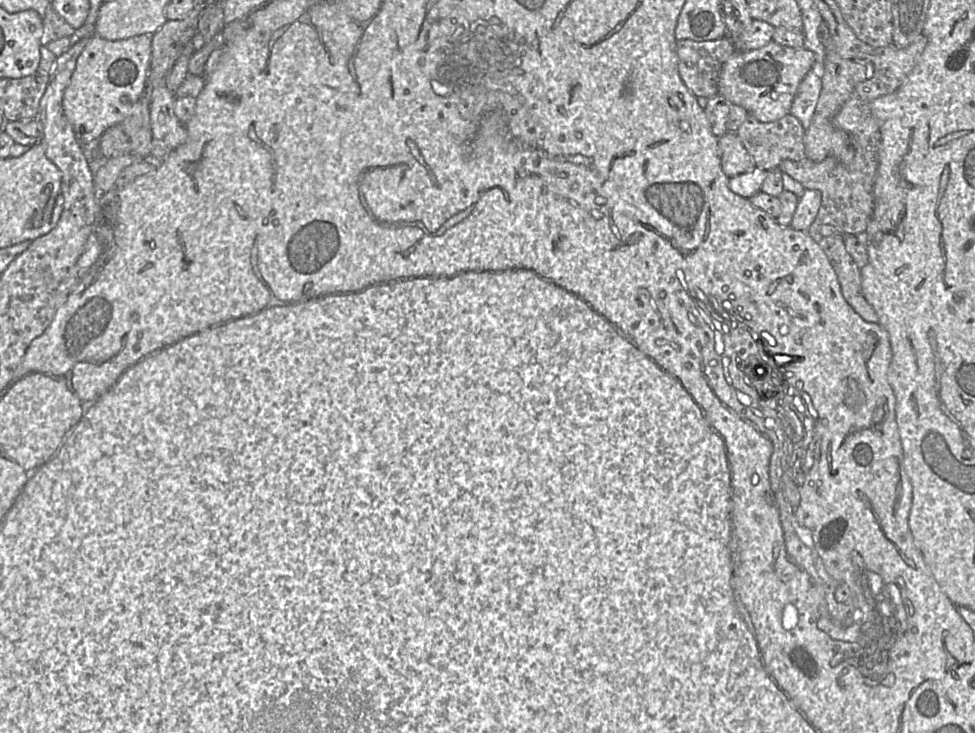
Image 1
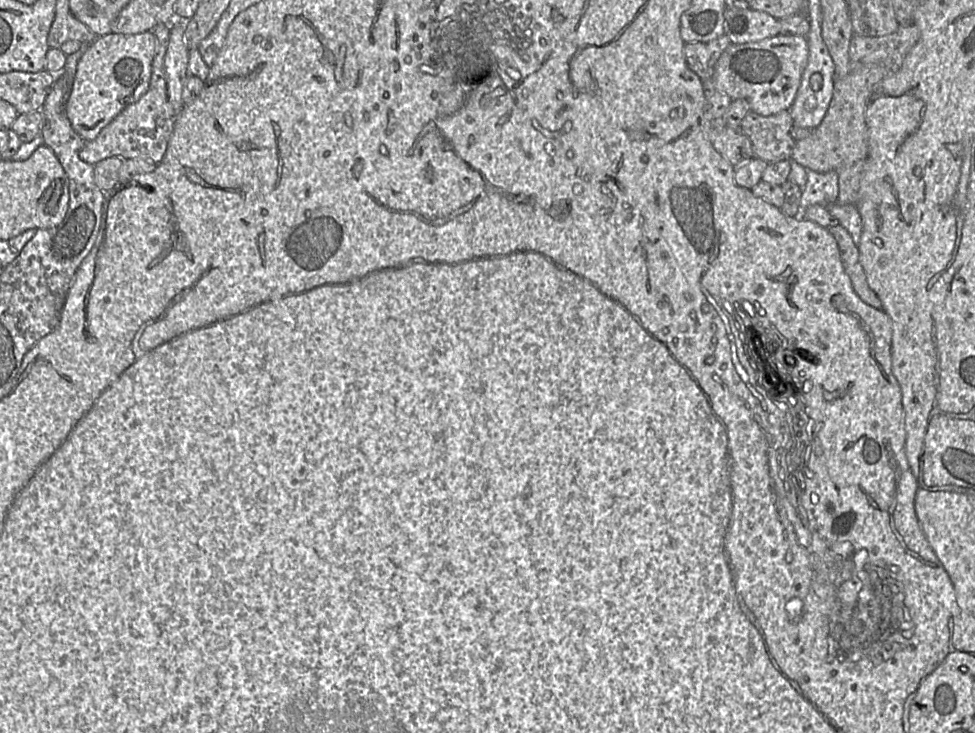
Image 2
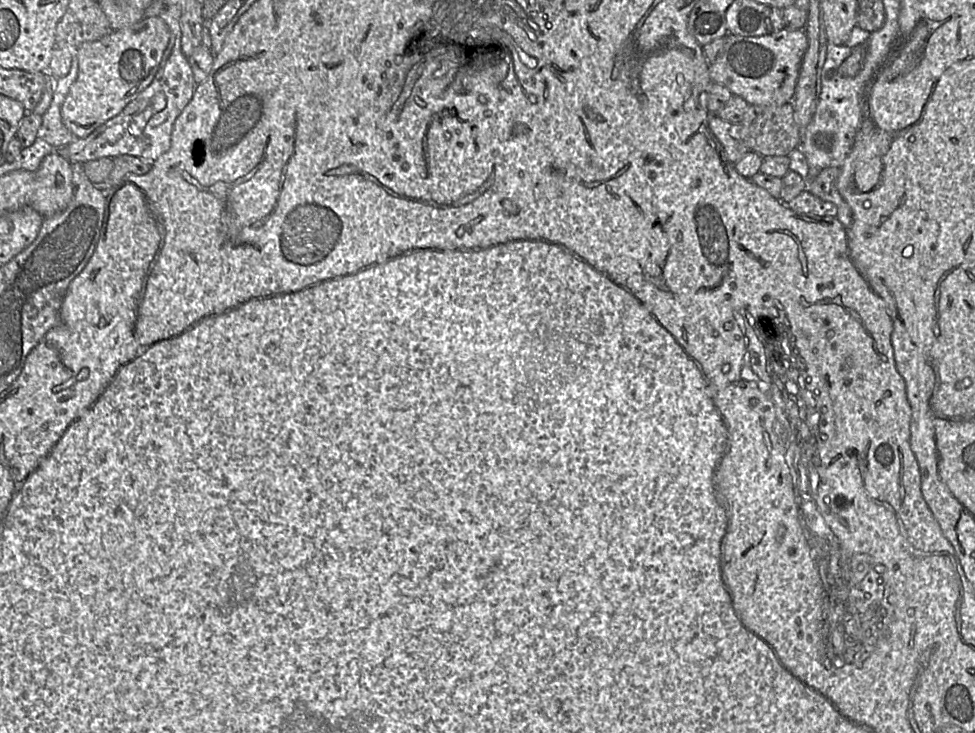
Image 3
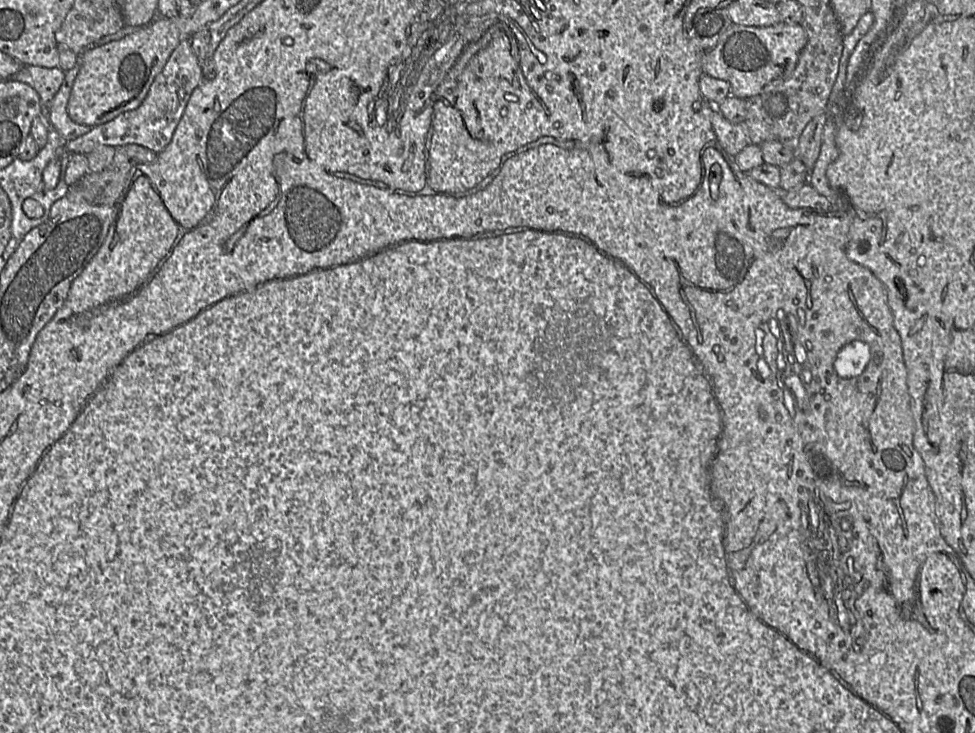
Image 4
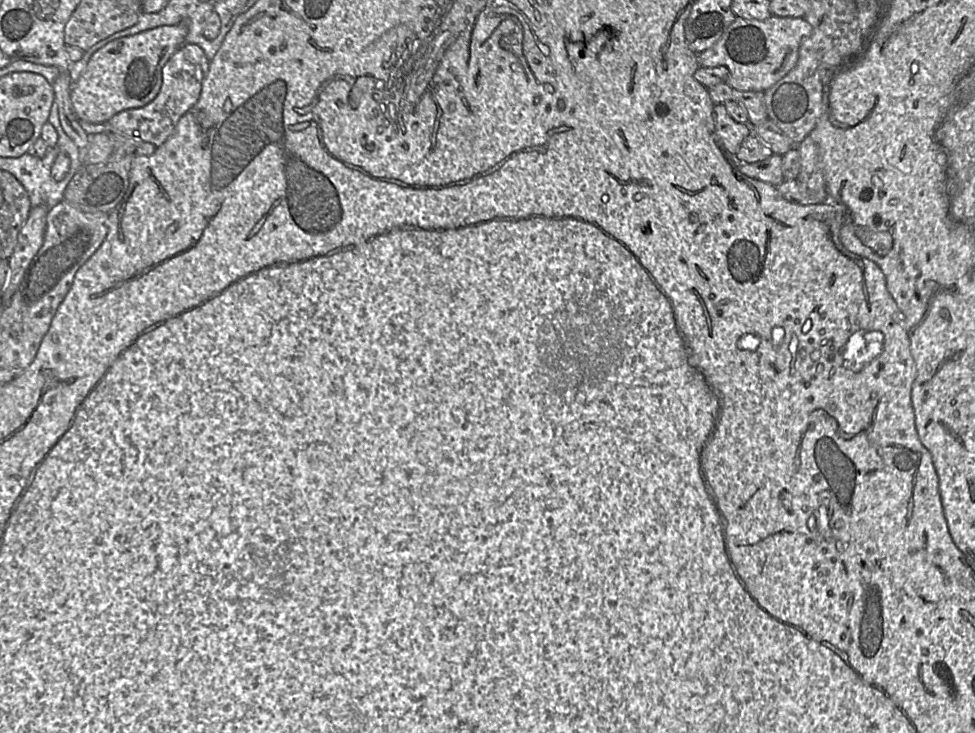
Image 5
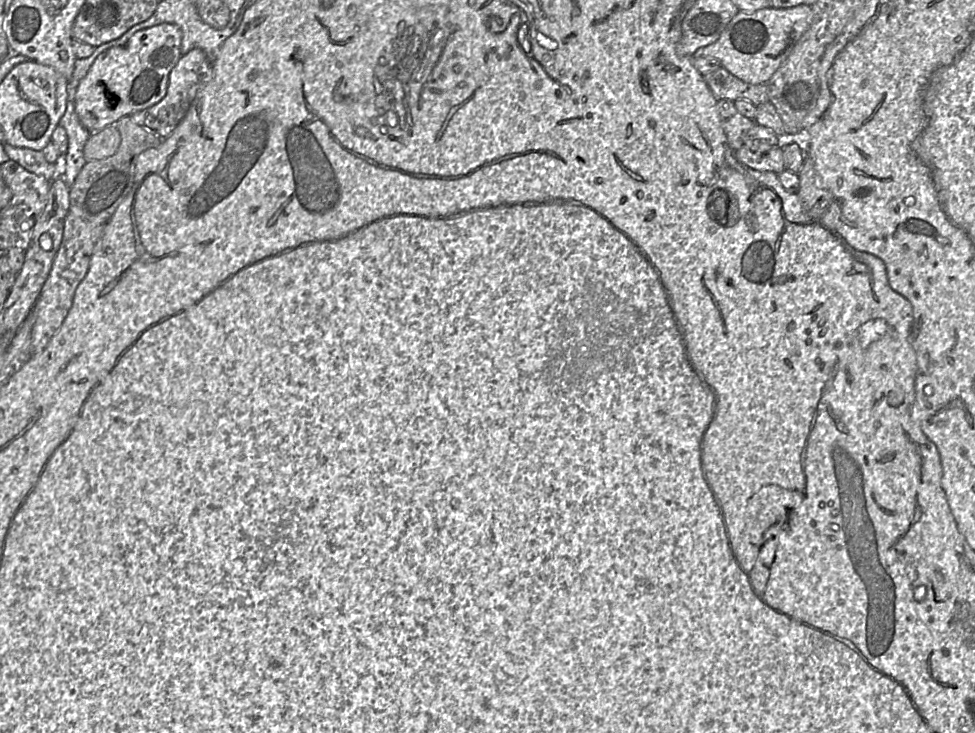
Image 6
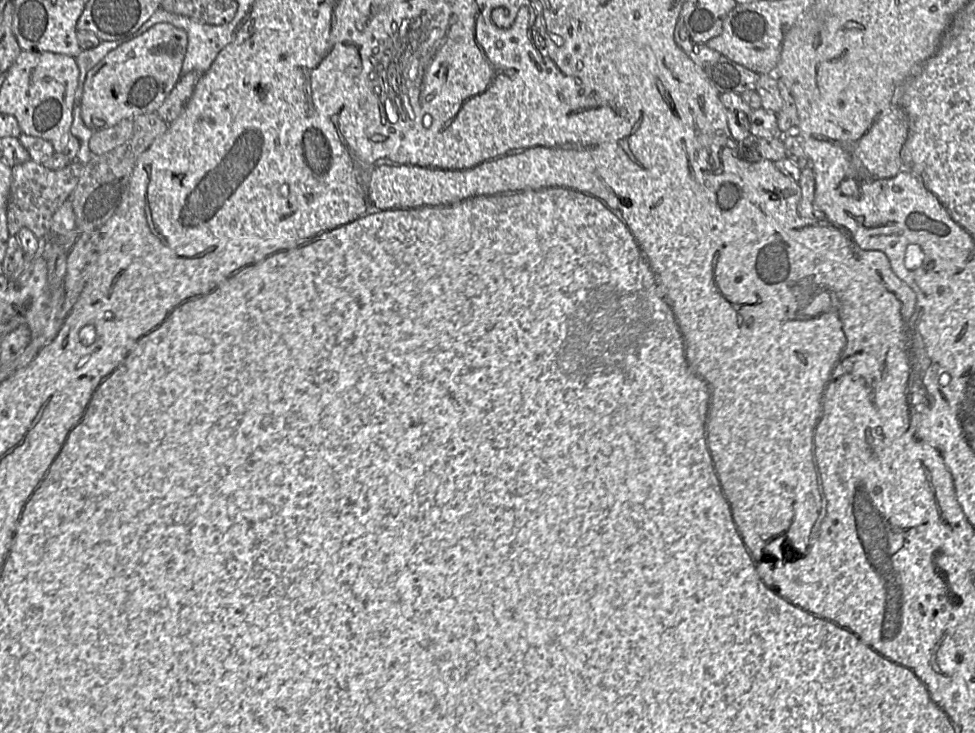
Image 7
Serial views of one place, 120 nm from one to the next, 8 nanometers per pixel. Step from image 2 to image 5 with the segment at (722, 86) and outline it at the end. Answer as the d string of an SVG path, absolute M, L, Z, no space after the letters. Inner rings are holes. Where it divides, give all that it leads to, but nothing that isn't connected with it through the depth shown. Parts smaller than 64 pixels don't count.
M771 15L765 20L736 17L712 47L697 54L698 63L703 67L726 67L729 71L727 84L736 90L764 92L793 69L797 63L799 45L811 33L812 26L804 17Z

